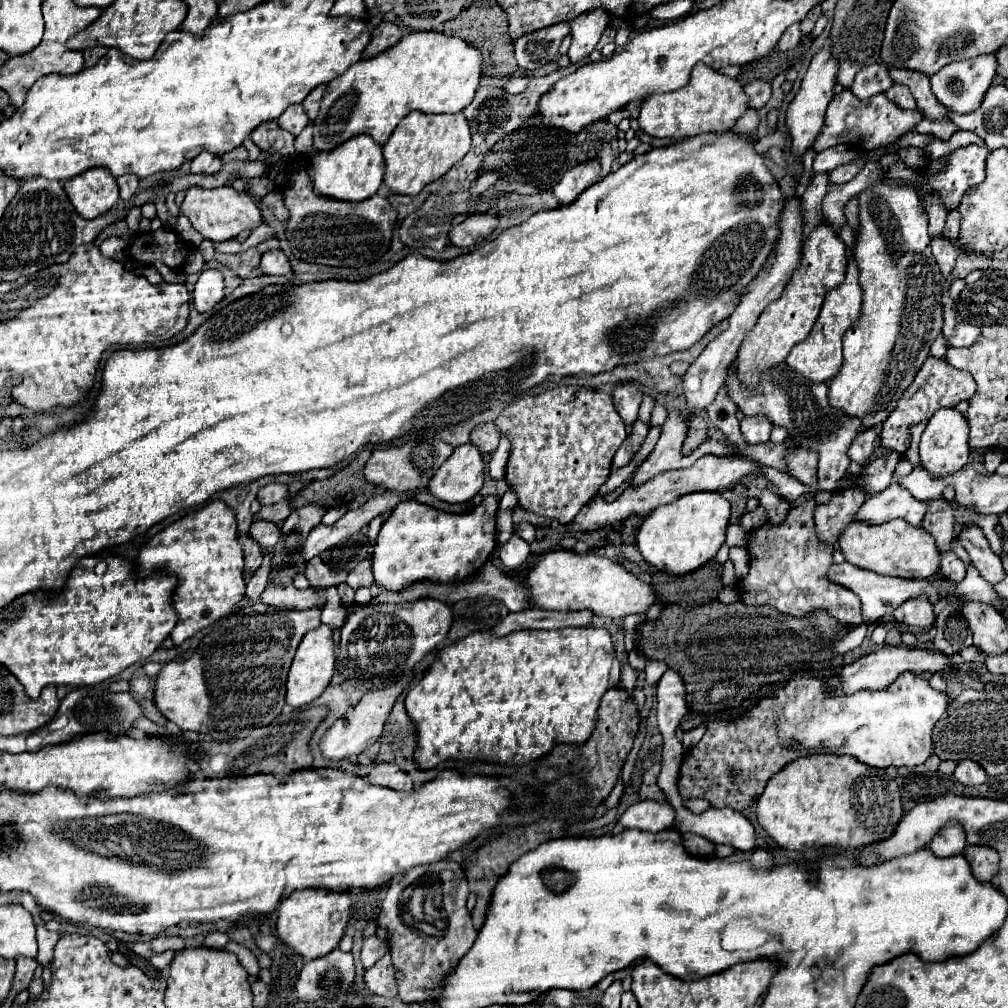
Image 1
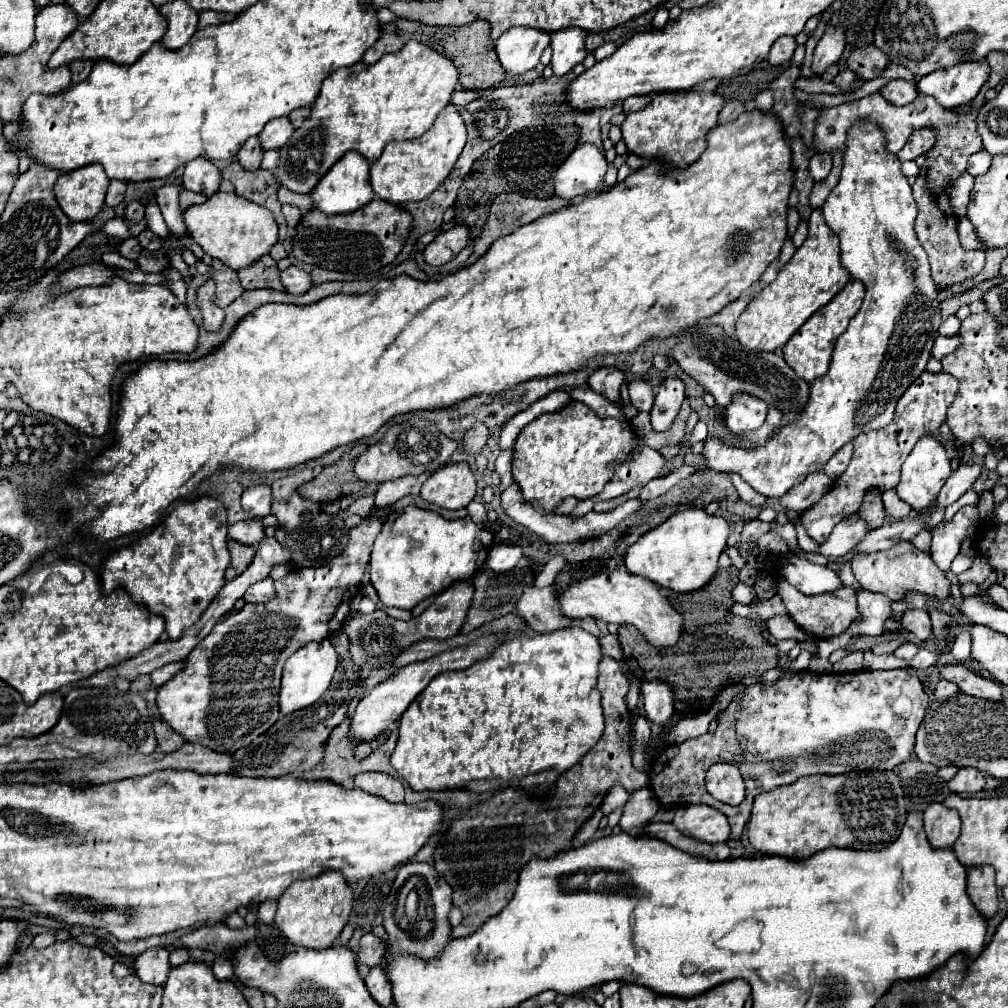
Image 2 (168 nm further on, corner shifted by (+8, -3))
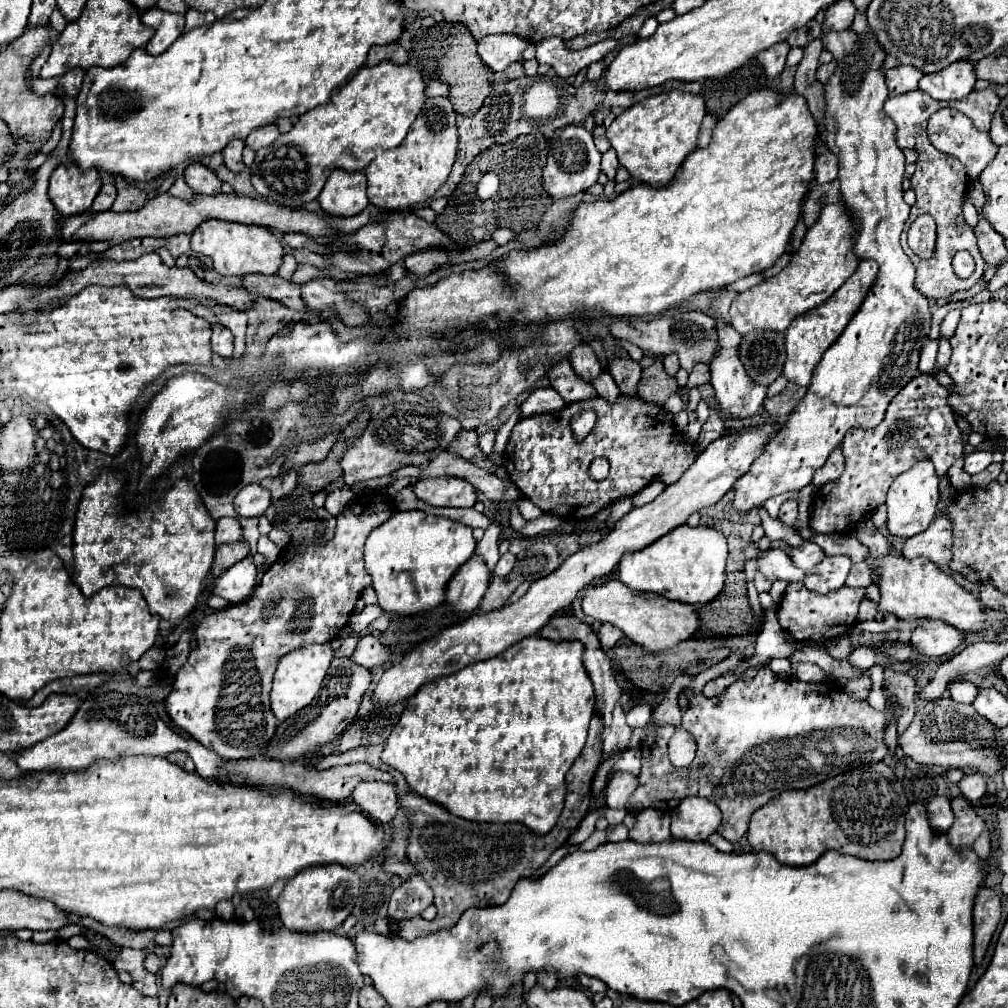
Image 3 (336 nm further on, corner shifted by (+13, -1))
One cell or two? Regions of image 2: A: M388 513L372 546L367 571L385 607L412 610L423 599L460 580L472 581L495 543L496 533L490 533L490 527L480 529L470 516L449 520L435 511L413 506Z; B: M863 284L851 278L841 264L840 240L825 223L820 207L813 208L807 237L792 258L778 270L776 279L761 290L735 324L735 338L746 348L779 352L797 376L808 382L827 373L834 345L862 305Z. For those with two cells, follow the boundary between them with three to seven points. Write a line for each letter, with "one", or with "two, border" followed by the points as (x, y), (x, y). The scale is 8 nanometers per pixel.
A: one
B: two, border (851, 278), (813, 314), (778, 351)

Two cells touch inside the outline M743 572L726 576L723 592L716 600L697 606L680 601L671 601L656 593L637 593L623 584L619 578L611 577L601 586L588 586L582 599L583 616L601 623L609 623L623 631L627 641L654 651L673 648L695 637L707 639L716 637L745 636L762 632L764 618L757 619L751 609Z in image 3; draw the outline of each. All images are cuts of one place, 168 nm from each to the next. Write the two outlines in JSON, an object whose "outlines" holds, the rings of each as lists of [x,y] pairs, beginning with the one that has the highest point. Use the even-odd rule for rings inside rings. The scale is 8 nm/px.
{"outlines":[[[[734,572],[726,576],[723,592],[717,596],[716,600],[705,605],[697,606],[700,620],[700,628],[697,638],[707,639],[716,637],[745,636],[762,632],[764,618],[757,619],[757,615],[751,609],[749,597],[743,572]]],[[[611,577],[601,586],[588,586],[582,599],[583,616],[601,623],[609,623],[623,631],[627,641],[654,651],[673,648],[697,637],[700,620],[697,605],[671,601],[656,593],[637,593],[623,584],[619,578]]]]}

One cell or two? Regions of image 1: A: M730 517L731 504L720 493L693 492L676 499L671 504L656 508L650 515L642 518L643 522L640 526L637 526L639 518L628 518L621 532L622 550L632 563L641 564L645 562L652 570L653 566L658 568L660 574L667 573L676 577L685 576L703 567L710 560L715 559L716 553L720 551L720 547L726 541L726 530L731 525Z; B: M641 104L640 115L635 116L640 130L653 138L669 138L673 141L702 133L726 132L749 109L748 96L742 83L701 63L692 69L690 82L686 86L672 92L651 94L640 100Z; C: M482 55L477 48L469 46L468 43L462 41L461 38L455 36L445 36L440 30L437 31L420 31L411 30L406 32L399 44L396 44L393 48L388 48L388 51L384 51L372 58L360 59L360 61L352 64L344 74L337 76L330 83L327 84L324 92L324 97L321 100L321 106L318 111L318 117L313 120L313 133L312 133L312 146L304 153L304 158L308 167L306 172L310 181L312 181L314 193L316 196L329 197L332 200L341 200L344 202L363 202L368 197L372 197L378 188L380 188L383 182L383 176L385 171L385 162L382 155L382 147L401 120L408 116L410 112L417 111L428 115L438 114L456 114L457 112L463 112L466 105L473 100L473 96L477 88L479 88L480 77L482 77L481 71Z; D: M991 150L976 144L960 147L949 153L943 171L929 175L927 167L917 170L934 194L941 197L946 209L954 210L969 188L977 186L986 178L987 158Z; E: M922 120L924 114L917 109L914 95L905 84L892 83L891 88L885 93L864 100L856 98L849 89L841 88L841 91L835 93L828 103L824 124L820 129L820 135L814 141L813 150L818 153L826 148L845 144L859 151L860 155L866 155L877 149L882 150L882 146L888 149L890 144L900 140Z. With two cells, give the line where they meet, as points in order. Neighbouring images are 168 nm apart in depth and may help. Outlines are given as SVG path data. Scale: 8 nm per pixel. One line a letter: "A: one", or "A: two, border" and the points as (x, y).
A: two, border (637, 526), (633, 535), (634, 547), (644, 561)
B: one
C: two, border (380, 145), (366, 134), (354, 135), (334, 149), (318, 153), (308, 164)
D: one
E: two, border (885, 93), (899, 107), (916, 109)

